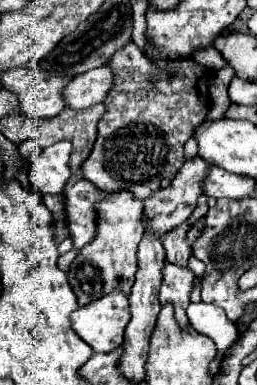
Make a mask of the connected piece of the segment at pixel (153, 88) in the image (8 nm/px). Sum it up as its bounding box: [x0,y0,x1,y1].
[82,42,210,200]

